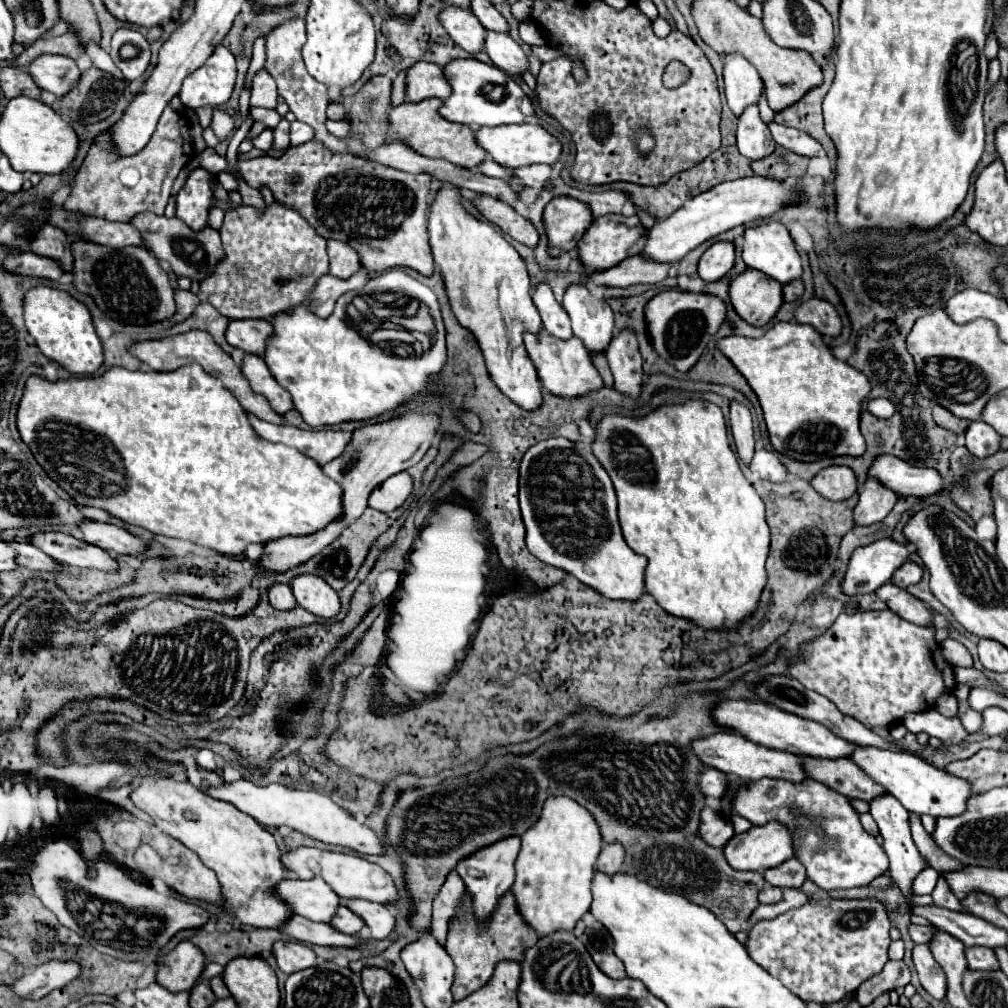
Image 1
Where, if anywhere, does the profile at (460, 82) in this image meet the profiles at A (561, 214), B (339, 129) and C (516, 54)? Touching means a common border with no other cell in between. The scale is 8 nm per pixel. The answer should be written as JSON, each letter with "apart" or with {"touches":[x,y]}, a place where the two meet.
{"A":"apart","B":"apart","C":{"touches":[501,71]}}

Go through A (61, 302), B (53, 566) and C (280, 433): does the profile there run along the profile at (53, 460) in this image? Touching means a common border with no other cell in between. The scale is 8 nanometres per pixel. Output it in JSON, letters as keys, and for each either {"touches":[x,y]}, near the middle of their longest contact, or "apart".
{"A":{"touches":[84,377]},"B":"apart","C":{"touches":[281,443]}}

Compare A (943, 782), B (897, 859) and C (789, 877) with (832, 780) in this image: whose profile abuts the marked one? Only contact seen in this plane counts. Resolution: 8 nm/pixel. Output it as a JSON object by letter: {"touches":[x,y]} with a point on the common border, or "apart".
{"A":{"touches":[869,775]},"B":{"touches":[878,795]},"C":"apart"}

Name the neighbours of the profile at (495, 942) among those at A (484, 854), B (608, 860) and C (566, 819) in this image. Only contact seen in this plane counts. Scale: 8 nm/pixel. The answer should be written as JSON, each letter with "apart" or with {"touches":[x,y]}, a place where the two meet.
{"A":{"touches":[493,913]},"B":"apart","C":{"touches":[521,915]}}

